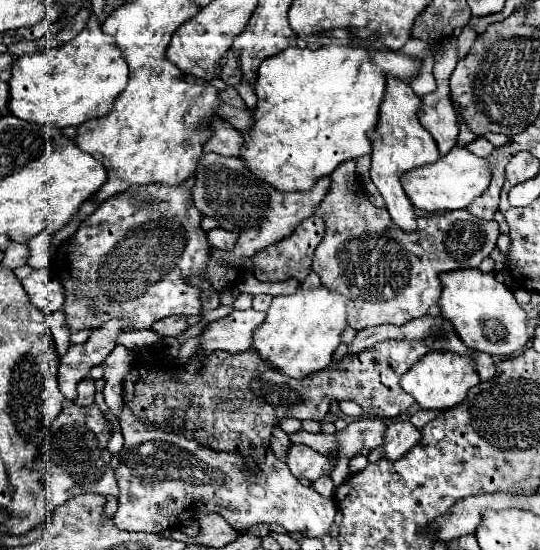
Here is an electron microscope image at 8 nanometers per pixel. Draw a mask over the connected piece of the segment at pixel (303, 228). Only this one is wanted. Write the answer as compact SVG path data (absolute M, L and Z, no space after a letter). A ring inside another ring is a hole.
M313 215L313 217L305 219L289 237L285 237L279 243L273 243L253 255L253 275L259 281L285 281L291 277L295 277L297 281L303 281L311 271L313 253L315 253L317 245L321 243L323 233L325 233L325 225L319 217Z

